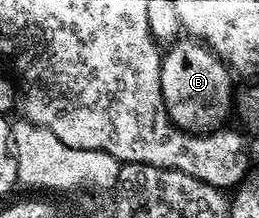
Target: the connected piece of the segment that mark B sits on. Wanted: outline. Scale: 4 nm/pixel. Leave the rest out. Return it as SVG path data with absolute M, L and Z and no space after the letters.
M182 39L164 50L161 58L161 90L173 122L187 133L212 134L231 117L235 105L234 74L228 65L196 39Z

